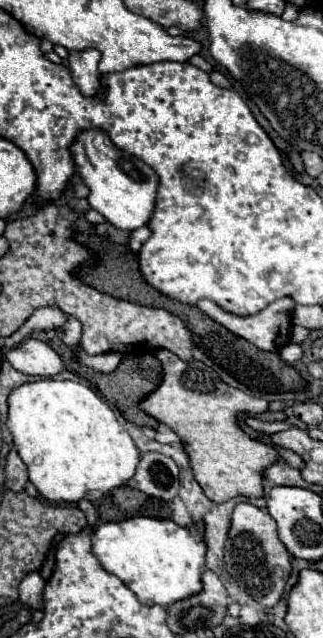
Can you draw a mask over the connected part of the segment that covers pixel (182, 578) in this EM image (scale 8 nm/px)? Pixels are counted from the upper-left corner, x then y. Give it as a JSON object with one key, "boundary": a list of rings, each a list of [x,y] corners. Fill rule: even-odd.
{"boundary":[[[133,517],[121,523],[103,523],[97,531],[91,535],[93,543],[93,553],[101,561],[101,565],[117,575],[135,595],[143,605],[161,605],[169,607],[175,601],[189,599],[191,595],[201,591],[201,573],[205,571],[205,523],[199,521],[195,529],[181,527],[173,519],[155,519],[155,517]]]}

